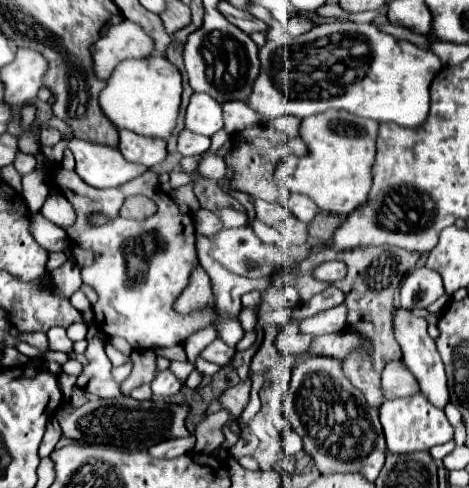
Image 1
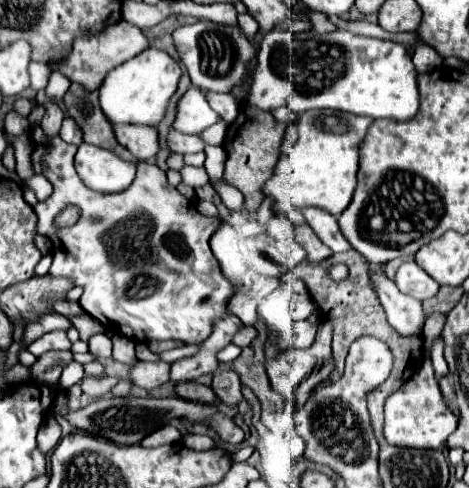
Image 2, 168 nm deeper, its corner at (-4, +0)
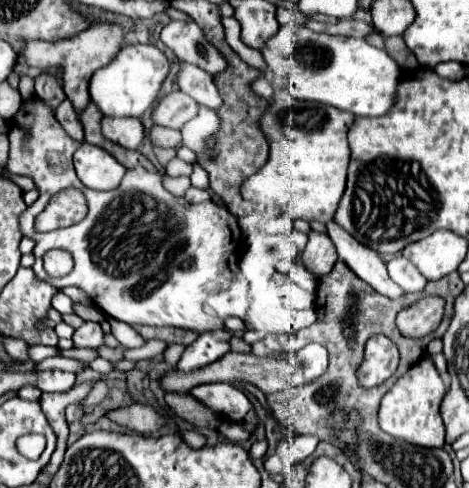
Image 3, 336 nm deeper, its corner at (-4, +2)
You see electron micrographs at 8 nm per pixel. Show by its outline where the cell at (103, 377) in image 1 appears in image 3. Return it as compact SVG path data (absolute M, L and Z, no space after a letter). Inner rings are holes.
M88 321L80 329L76 329L72 341L74 341L76 347L92 347L92 349L96 349L96 347L104 345L104 333L102 333L98 323Z

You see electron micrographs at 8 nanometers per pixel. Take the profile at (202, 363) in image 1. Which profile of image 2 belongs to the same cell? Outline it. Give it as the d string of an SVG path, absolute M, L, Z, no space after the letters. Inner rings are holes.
M224 371L214 375L212 389L220 397L220 401L230 407L238 407L240 401L244 399L240 393L240 377L234 371Z

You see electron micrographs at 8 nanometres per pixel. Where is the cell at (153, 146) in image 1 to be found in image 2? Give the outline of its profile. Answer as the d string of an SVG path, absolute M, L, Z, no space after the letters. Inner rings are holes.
M114 125L114 135L136 159L146 161L158 153L158 133L148 125Z

